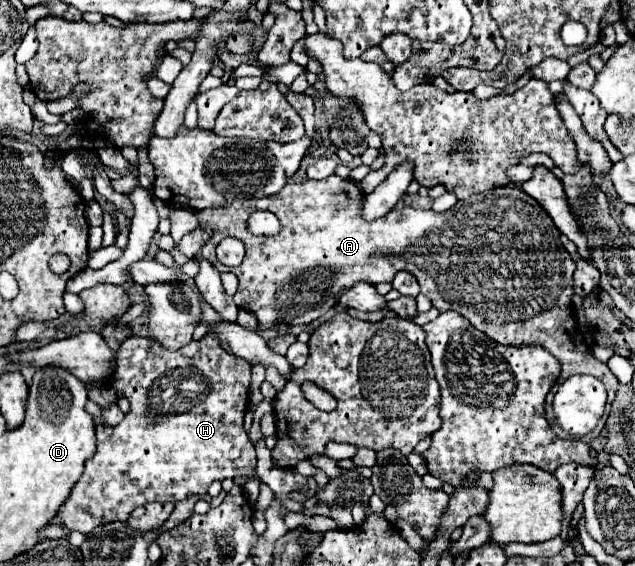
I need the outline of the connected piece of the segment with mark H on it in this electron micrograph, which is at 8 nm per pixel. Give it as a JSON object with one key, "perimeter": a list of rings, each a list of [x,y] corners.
{"perimeter":[[[206,335],[202,341],[192,341],[178,351],[168,351],[150,337],[128,337],[118,349],[112,387],[128,397],[132,409],[122,423],[106,425],[101,418],[102,409],[93,401],[87,401],[86,410],[93,417],[98,437],[98,451],[86,461],[84,473],[74,485],[70,501],[58,511],[56,521],[64,523],[68,531],[88,535],[98,525],[114,521],[126,523],[130,513],[140,505],[152,501],[178,503],[190,495],[204,497],[212,481],[236,477],[250,479],[256,475],[256,451],[242,425],[248,407],[250,365],[224,351],[214,337]]]}

